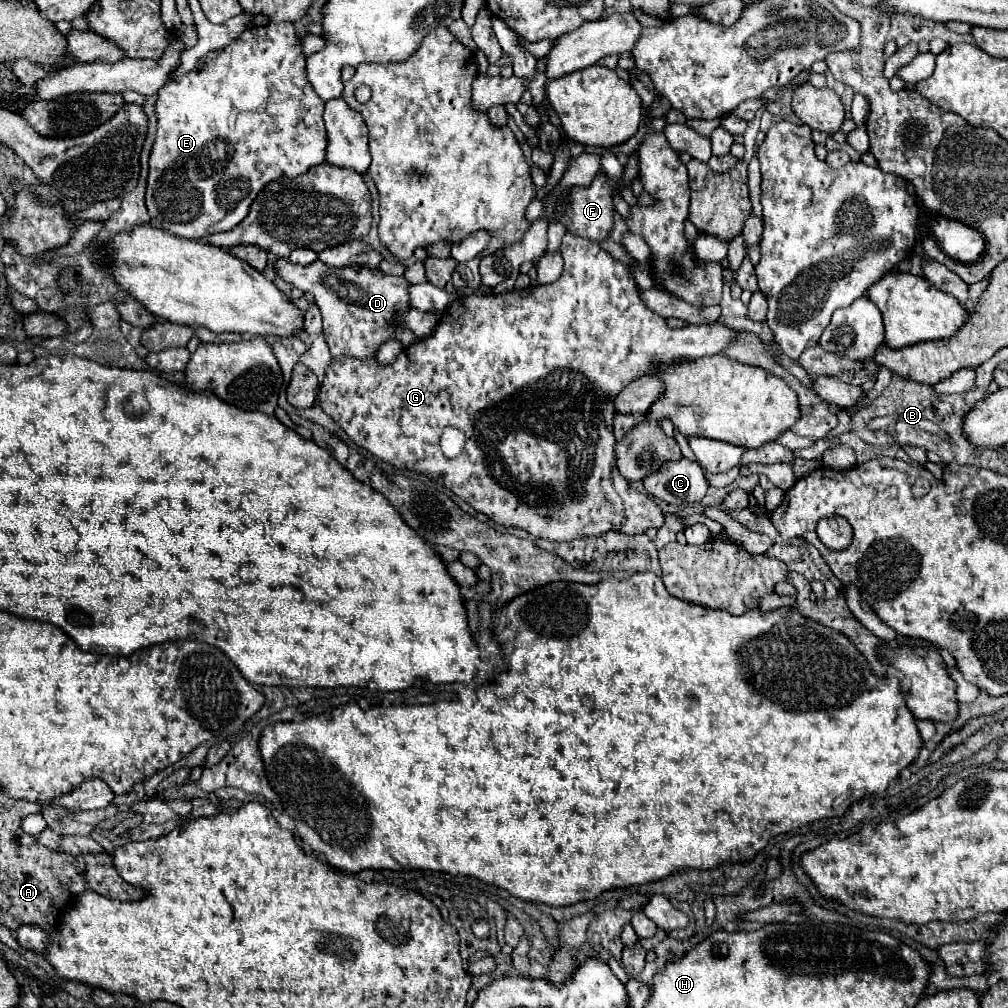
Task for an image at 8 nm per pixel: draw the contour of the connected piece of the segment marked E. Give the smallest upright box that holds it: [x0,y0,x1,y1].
[147,22,327,240]

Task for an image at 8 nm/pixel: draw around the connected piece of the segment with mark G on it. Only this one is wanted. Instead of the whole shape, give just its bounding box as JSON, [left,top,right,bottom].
[319,236,737,542]

